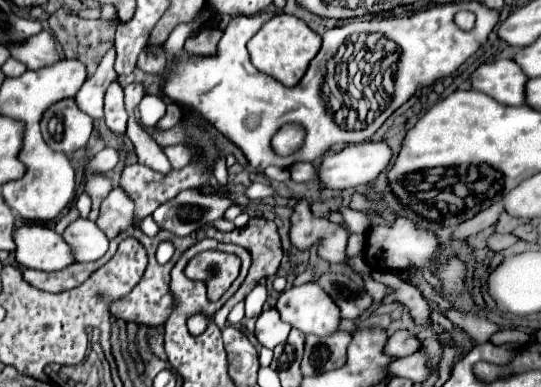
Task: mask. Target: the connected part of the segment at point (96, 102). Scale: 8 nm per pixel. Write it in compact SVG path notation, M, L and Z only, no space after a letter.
M110 47L106 51L106 55L102 57L96 73L92 77L88 77L84 81L84 85L80 87L80 91L74 95L74 101L76 101L78 109L88 113L92 119L102 119L104 117L104 113L102 113L104 89L108 89L108 85L116 79L114 57L116 57L116 49Z

